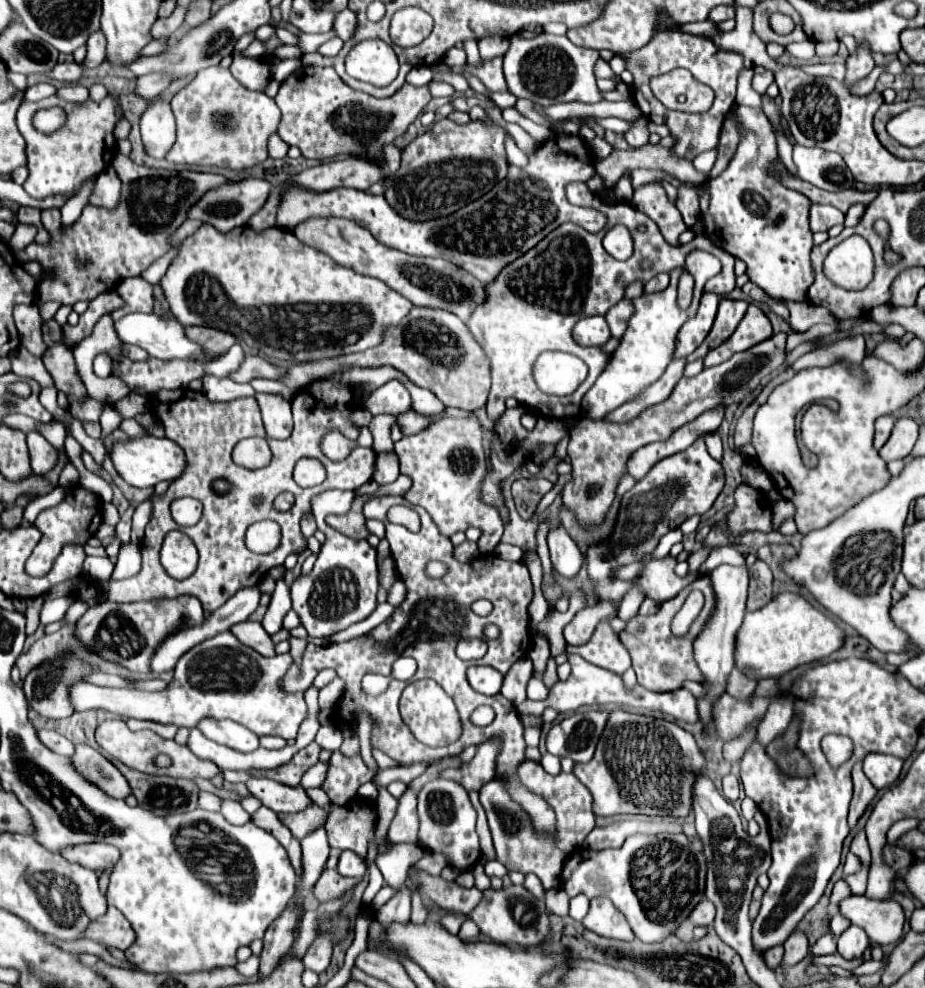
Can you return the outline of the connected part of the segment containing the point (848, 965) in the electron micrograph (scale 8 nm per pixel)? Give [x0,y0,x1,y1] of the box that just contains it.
[812,953,864,970]

